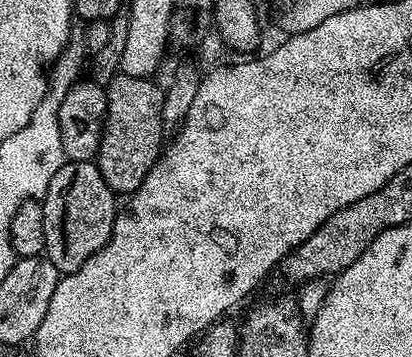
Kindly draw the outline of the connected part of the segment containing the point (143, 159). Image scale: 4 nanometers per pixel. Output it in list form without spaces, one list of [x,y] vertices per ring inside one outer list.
[[[121,73],[115,75],[106,89],[106,122],[102,125],[102,140],[96,156],[100,177],[108,181],[115,196],[129,197],[148,177],[148,173],[158,162],[164,150],[162,129],[163,88],[154,84],[153,78],[128,77]]]

